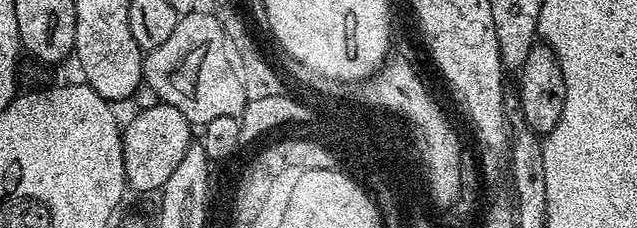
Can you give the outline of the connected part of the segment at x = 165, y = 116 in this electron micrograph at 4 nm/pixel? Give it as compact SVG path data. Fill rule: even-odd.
M154 104L138 111L134 120L128 126L122 127L123 136L123 163L125 164L125 176L128 187L132 191L140 190L147 194L150 190L162 191L163 185L173 176L177 164L181 164L181 158L193 145L191 138L192 123L177 112L177 108Z

